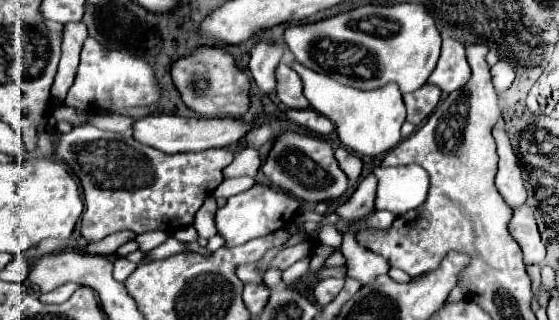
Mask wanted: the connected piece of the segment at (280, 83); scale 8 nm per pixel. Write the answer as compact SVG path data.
M278 64L276 68L276 94L288 108L304 110L310 106L302 92L300 76L296 76L296 72L290 70L290 66L286 64Z

